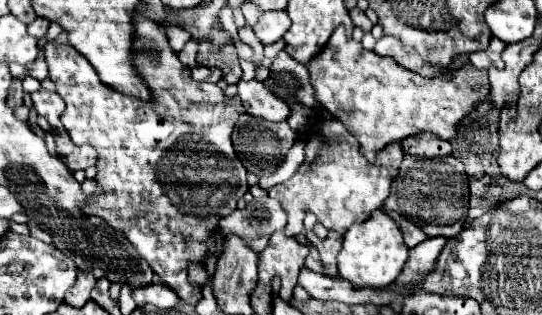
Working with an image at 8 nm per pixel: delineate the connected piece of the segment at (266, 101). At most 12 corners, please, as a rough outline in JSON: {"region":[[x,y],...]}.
{"region":[[239,80],[245,112],[271,122],[289,116],[287,102],[259,80]]}

